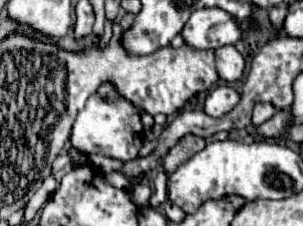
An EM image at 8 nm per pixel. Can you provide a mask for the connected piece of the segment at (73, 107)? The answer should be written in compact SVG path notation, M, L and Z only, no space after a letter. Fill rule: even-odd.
M115 24L113 28L113 36L107 42L105 48L101 48L97 42L91 48L85 48L81 52L67 52L51 42L37 42L37 54L49 54L47 50L55 50L55 56L65 62L69 68L69 96L67 96L67 114L65 118L61 118L61 128L55 128L55 134L51 134L49 138L49 154L47 154L47 166L41 170L41 180L45 176L51 174L53 168L53 160L57 158L57 154L63 150L63 146L69 142L69 134L71 134L71 126L73 120L79 112L79 108L85 106L87 98L97 94L97 90L101 88L101 84L111 82L117 90L117 94L125 100L129 100L141 114L175 114L183 108L183 104L193 98L199 92L207 92L217 80L219 74L215 70L215 52L213 50L195 50L191 46L181 46L181 48L171 48L171 46L163 46L161 50L155 50L153 54L145 54L145 56L137 56L137 54L129 54L129 50L125 50L123 42L123 28L119 24Z

